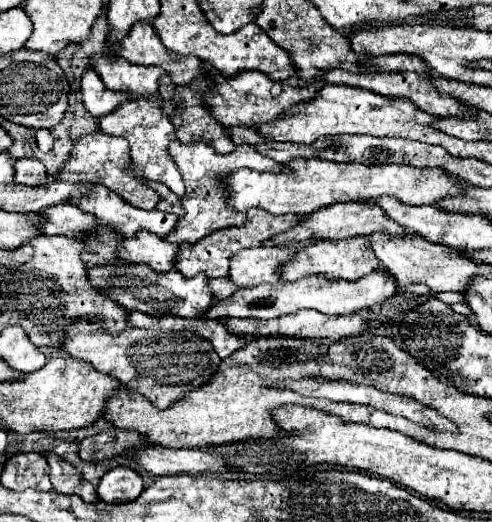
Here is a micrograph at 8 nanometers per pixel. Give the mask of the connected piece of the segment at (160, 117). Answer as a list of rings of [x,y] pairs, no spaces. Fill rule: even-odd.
[[[140,96],[140,98],[130,99],[130,102],[124,102],[122,106],[118,106],[118,110],[114,110],[114,114],[98,118],[98,128],[104,134],[120,136],[120,138],[128,140],[130,158],[132,158],[134,166],[138,168],[138,172],[144,178],[164,182],[178,198],[184,196],[182,174],[180,174],[178,166],[174,164],[174,158],[168,152],[170,142],[176,140],[176,130],[174,130],[170,118],[166,118],[164,112],[162,112],[162,98],[156,98],[156,96],[144,98]]]

